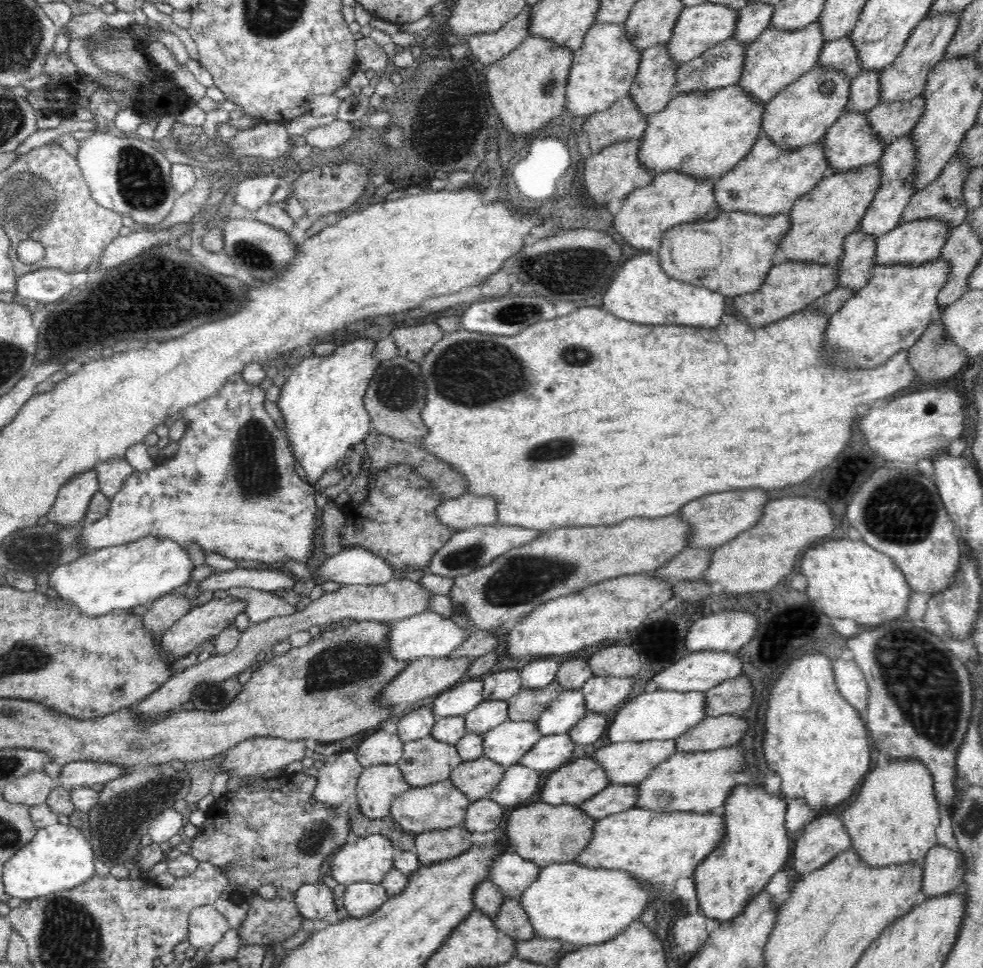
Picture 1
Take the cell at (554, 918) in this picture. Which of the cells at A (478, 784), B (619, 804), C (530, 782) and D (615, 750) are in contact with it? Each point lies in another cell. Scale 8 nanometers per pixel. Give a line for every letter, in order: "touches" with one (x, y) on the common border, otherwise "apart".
A: apart
B: apart
C: apart
D: apart

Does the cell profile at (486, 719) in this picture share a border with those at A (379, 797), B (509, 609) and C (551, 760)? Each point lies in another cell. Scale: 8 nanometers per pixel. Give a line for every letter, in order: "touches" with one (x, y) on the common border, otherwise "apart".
A: apart
B: apart
C: apart

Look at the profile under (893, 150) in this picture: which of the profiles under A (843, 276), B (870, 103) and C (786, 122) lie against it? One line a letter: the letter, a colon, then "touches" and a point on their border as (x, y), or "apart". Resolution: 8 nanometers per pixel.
A: touches (866, 234)
B: apart
C: apart

